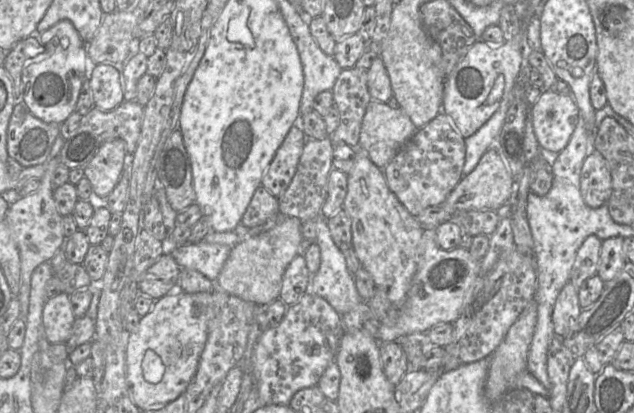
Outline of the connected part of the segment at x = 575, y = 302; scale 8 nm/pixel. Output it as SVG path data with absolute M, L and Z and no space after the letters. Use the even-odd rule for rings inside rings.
M569 281L559 293L552 313L554 333L566 336L582 308L579 303L578 290Z

